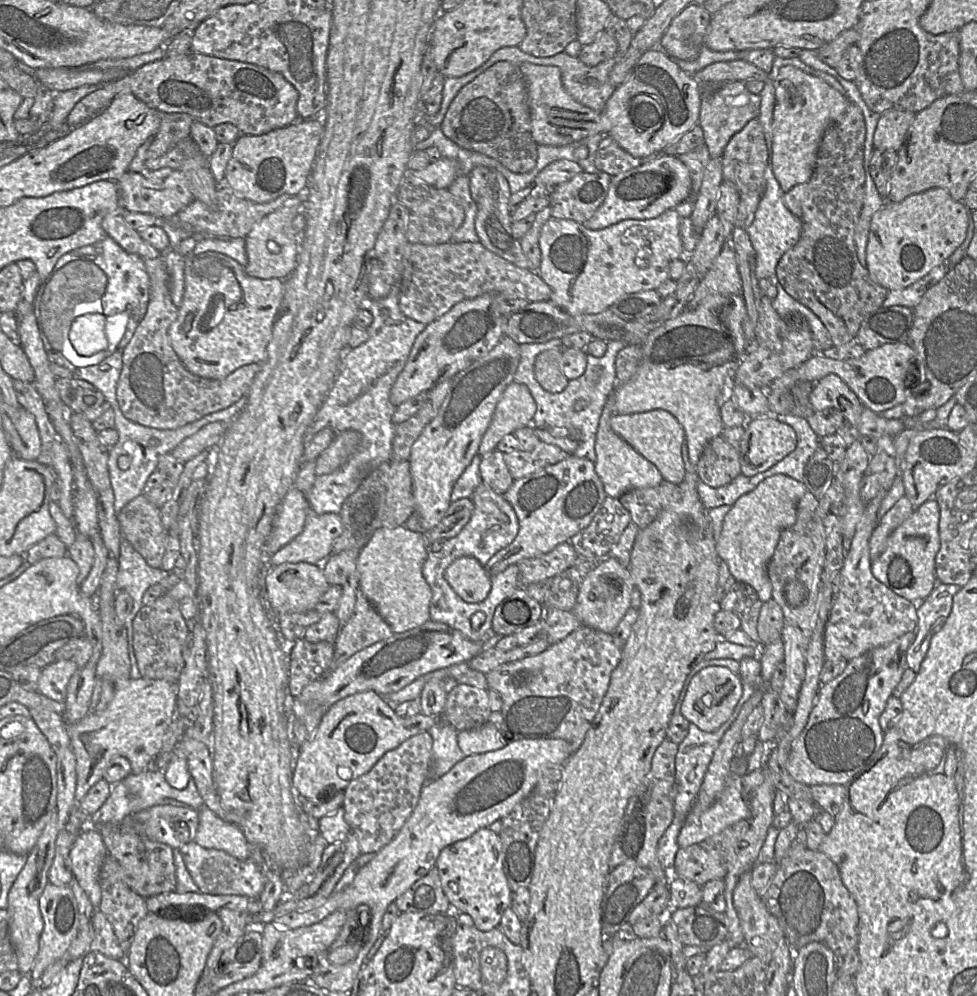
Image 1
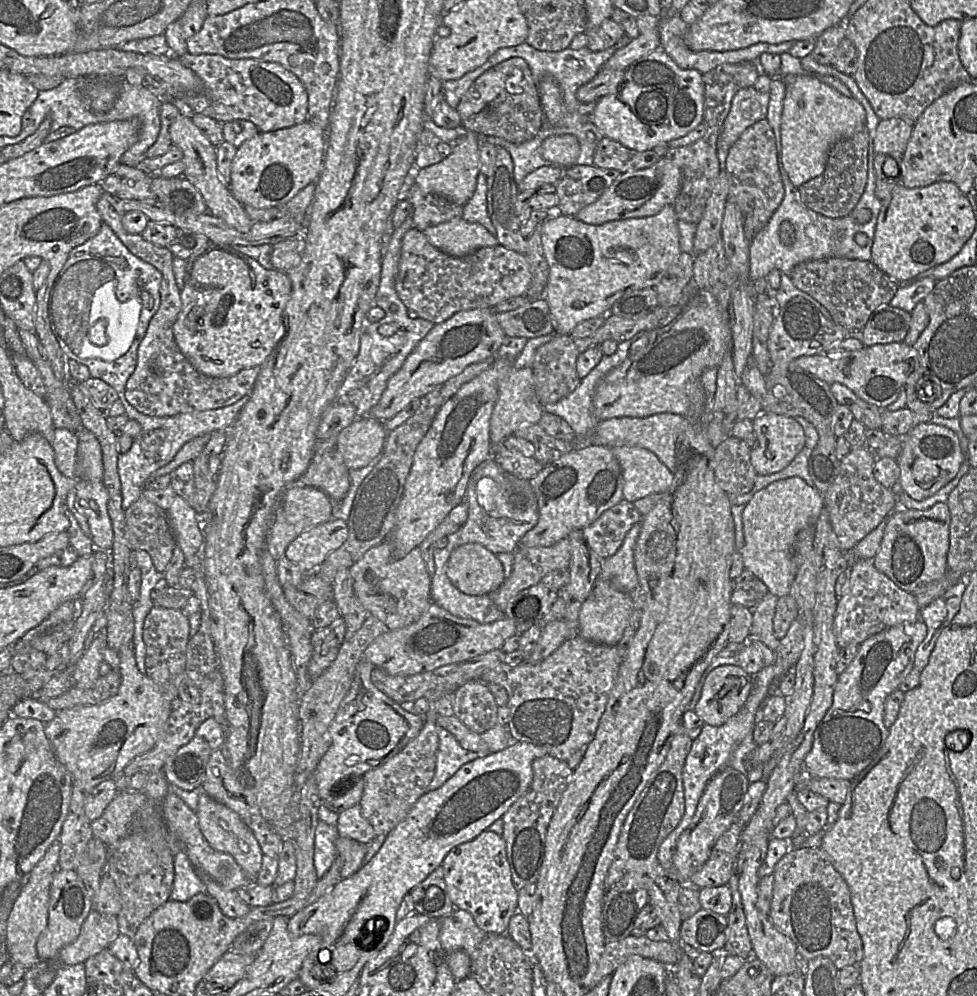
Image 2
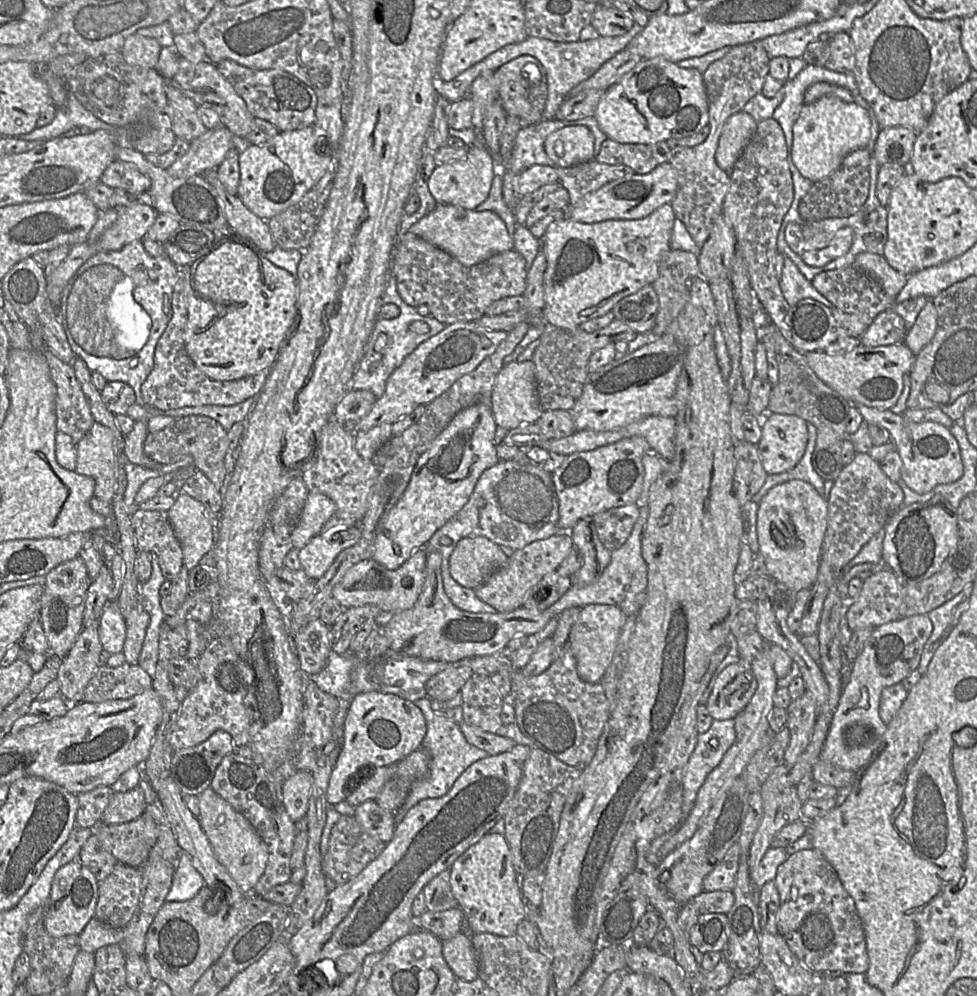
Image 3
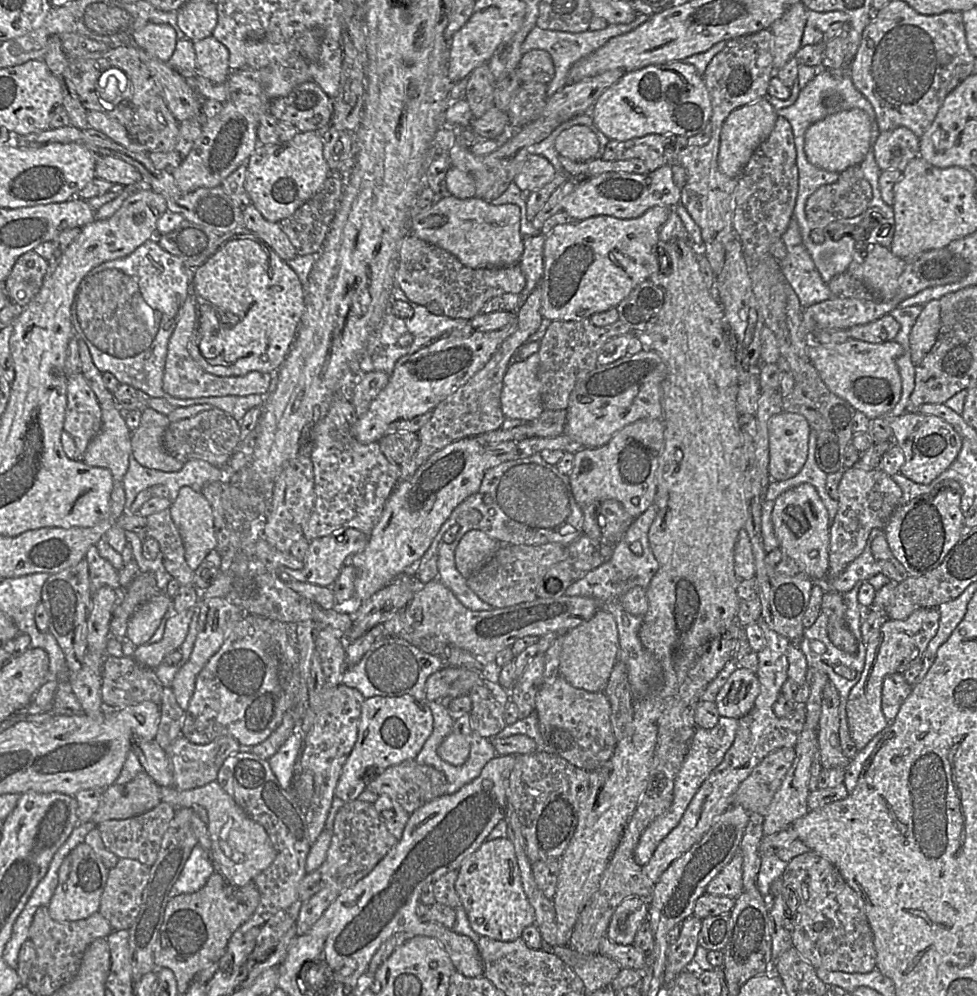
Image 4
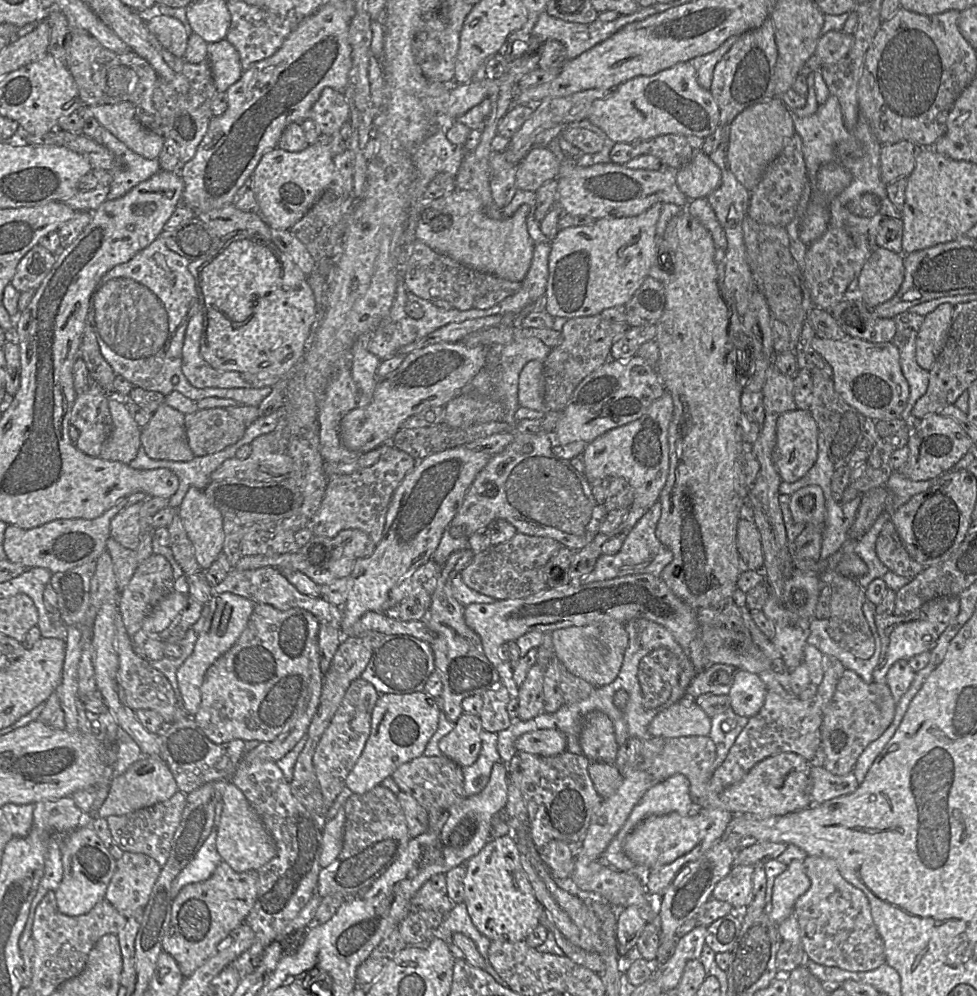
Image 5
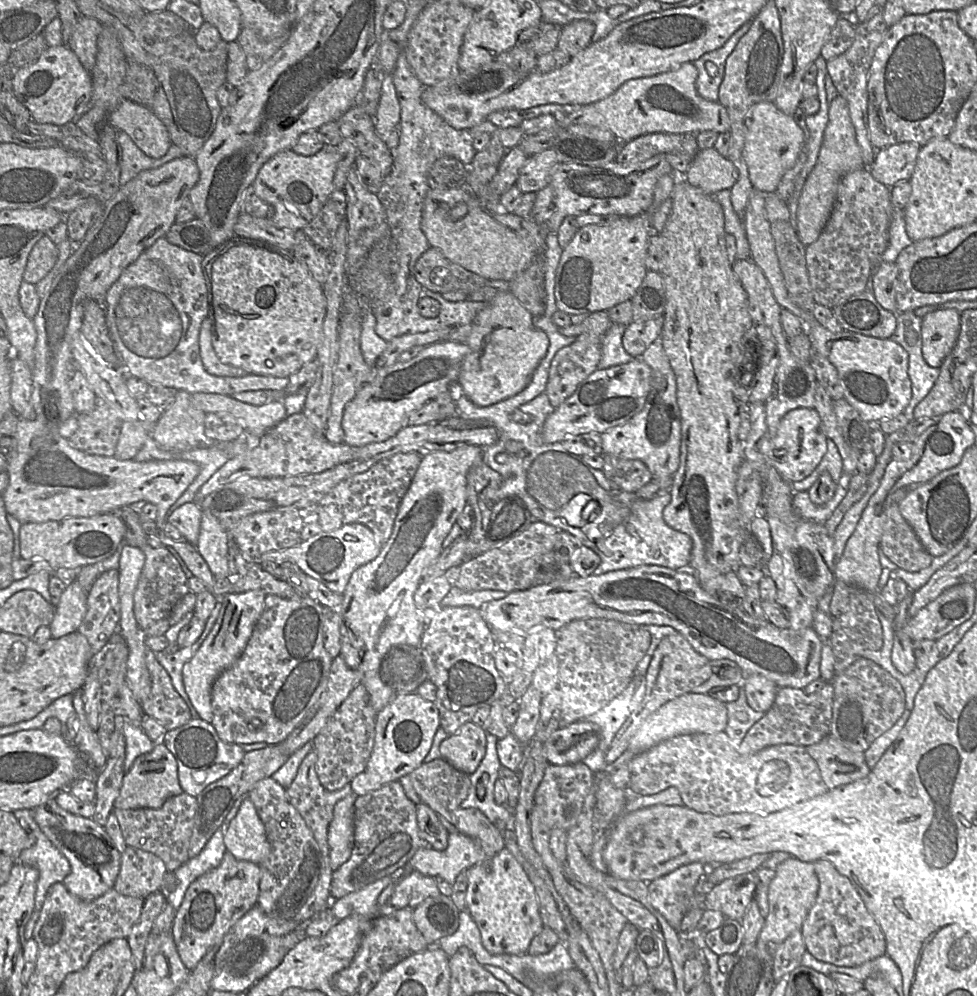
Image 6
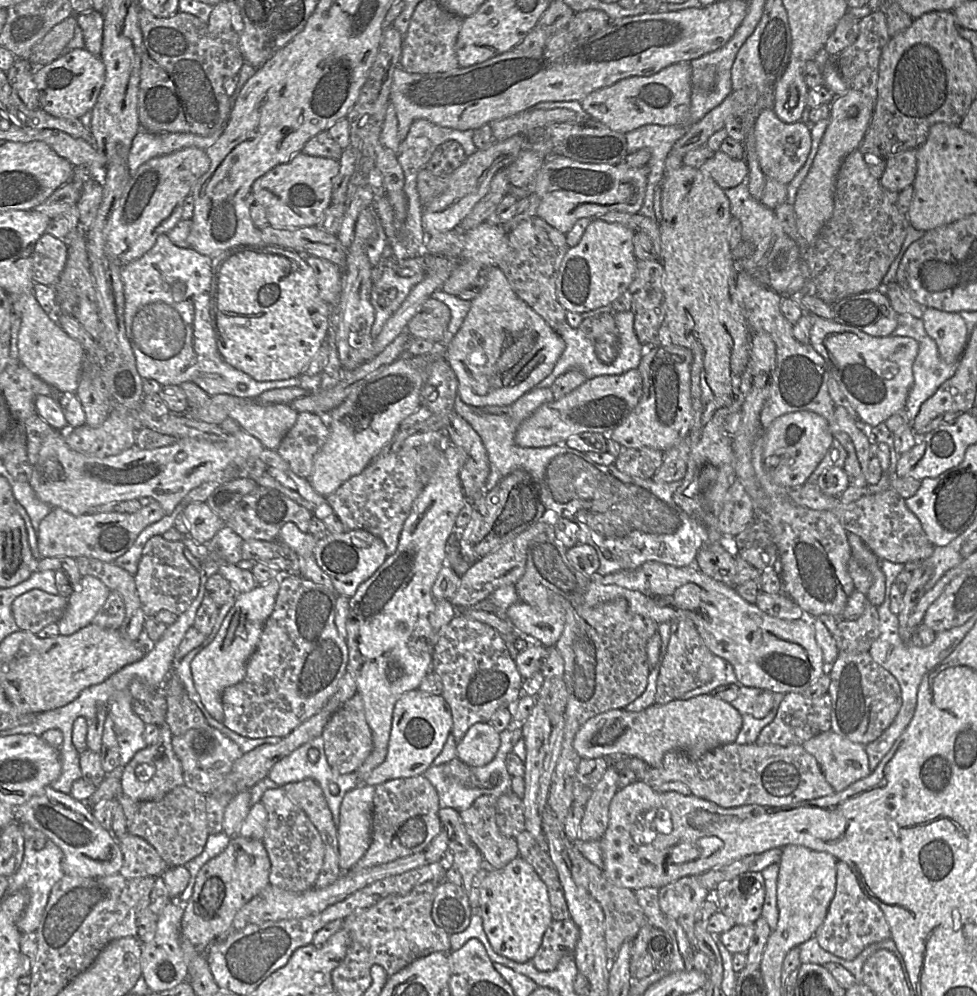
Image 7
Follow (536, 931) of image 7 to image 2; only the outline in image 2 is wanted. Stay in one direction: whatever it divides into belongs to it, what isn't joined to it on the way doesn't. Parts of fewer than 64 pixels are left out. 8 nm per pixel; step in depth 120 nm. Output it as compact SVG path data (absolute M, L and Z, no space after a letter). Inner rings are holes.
M485 830L473 840L452 848L441 866L455 909L468 911L487 934L506 934L511 917L518 912L518 889L512 881L502 836Z

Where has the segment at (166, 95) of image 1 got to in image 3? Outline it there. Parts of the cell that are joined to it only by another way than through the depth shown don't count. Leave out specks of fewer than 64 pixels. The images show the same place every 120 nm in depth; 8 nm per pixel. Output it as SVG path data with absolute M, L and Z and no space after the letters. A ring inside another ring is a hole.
M222 60L216 64L216 67L245 101L247 109L253 117L270 122L280 132L314 126L317 106L316 93L295 76L280 69L251 69L232 60Z

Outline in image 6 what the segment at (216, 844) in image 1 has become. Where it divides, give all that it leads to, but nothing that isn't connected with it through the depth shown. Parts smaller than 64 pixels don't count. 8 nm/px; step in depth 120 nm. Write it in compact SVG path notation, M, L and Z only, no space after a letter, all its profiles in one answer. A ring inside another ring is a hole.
M249 795L224 833L226 850L236 859L260 864L269 854L270 845L264 824Z

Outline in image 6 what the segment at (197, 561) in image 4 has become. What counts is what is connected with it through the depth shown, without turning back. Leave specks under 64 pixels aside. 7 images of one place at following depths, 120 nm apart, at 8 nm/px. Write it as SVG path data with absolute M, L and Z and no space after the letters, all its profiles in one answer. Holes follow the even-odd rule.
M202 509L197 550L214 576L228 576L229 531L209 511Z

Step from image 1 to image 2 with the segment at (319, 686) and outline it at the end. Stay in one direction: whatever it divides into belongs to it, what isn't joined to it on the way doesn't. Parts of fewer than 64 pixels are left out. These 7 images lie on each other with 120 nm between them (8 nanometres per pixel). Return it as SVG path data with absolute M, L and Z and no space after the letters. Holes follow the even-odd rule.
M431 603L415 622L379 635L364 651L363 659L390 675L415 675L501 649L504 642L517 633L515 623L505 616L492 623L482 624L473 619L454 616Z

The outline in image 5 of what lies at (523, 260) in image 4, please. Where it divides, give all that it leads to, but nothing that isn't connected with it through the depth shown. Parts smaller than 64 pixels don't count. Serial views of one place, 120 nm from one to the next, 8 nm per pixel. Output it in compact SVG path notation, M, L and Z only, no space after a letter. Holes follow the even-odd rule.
M550 240L536 243L530 267L520 288L503 301L490 308L490 315L519 314L524 307L541 298L548 280L548 259Z

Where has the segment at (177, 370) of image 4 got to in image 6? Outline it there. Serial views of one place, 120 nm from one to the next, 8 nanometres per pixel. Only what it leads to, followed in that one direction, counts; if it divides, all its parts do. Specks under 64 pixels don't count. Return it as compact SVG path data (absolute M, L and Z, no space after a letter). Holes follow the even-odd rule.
M207 318L202 322L200 333L199 333L199 347L200 356L205 370L218 377L243 377L248 373L242 369L225 365L217 358L211 338L211 320Z

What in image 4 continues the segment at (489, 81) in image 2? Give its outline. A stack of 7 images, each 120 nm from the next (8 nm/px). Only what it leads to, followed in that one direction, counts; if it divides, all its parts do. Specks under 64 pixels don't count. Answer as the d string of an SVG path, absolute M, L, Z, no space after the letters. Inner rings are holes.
M541 49L523 53L516 68L520 83L548 84L554 76L554 65L551 55Z

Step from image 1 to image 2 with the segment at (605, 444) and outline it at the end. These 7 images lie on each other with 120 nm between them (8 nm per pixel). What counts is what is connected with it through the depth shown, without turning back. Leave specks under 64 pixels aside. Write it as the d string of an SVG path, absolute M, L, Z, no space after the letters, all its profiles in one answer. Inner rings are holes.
M614 446L611 450L621 467L624 500L634 502L671 487L674 473L651 451L634 446Z

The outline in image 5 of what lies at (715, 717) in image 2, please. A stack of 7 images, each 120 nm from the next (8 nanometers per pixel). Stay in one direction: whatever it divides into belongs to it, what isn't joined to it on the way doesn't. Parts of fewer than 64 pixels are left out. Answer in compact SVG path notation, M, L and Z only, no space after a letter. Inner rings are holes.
M738 670L727 694L730 699L730 708L735 714L750 718L762 708L767 691L758 674Z

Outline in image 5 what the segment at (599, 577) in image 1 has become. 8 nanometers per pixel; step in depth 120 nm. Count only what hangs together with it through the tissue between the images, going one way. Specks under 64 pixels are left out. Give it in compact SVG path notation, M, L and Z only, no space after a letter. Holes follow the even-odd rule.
M609 621L568 627L553 631L551 636L556 658L573 675L595 688L612 683L618 676L628 646L628 634L623 624Z

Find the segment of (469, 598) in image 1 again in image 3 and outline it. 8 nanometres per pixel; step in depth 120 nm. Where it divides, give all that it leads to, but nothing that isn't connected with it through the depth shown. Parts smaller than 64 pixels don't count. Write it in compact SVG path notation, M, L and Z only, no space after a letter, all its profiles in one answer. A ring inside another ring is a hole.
M465 537L456 544L449 558L449 568L458 584L475 590L507 561L501 548L488 538Z

